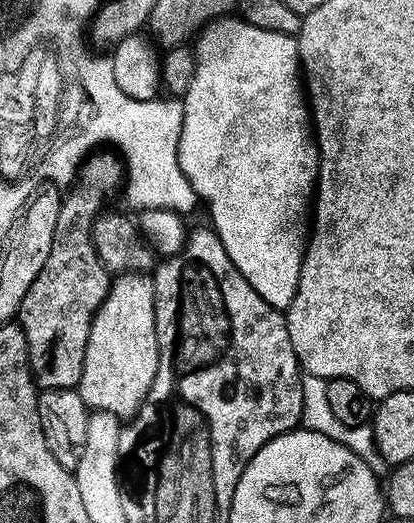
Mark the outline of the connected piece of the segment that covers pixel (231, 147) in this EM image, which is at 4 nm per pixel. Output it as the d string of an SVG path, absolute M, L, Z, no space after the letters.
M220 19L207 26L198 34L194 42L195 70L193 83L189 91L183 94L183 122L181 123L181 139L179 140L179 162L181 171L185 171L185 179L193 187L196 198L207 204L211 212L210 224L215 234L221 239L225 251L229 251L229 259L249 279L253 291L265 299L274 309L286 311L293 303L293 295L297 295L297 283L301 275L303 254L307 251L309 240L309 218L313 213L313 198L319 179L319 146L313 136L313 122L309 116L309 101L305 96L305 85L301 80L301 66L299 64L299 43L295 37L277 35L273 31L261 31L261 27L253 27L242 19Z

